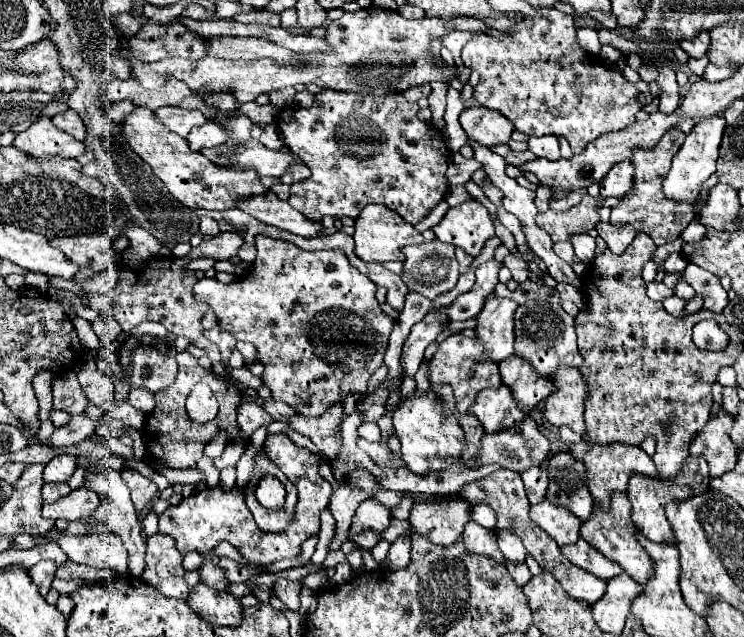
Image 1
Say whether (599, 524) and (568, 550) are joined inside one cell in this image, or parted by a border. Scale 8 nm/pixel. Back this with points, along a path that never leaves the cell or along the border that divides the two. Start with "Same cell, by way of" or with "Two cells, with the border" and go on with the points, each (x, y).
Two cells, with the border (581, 538), (584, 539), (585, 542), (590, 543), (592, 547), (595, 547), (596, 551), (599, 551), (606, 559), (609, 559), (609, 562), (615, 563)

